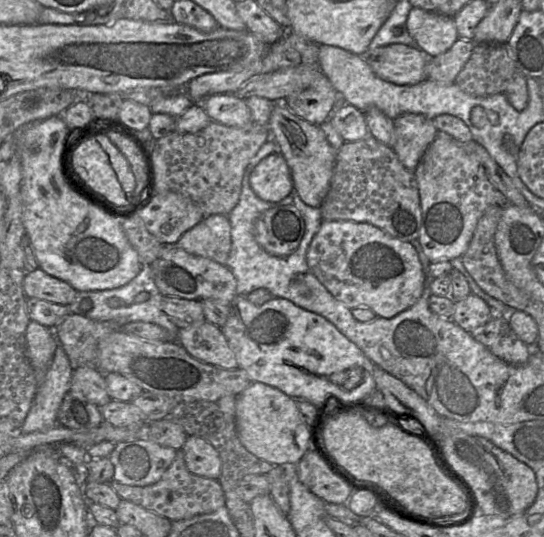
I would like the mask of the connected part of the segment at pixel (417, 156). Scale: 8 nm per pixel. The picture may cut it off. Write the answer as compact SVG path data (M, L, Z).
M406 113L393 120L395 142L392 146L403 166L414 171L429 145L437 136L433 119L420 114Z

